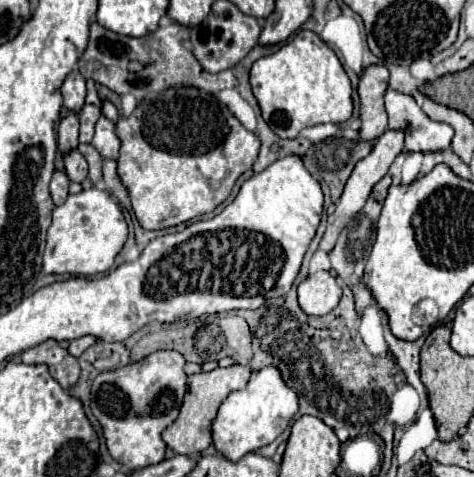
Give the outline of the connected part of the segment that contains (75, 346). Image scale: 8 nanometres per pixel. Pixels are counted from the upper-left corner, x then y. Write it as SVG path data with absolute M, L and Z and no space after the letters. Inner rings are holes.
M79 337L77 341L71 341L71 345L69 345L69 353L75 355L75 357L79 357L79 355L81 355L87 347L91 347L95 341L97 341L95 337Z

